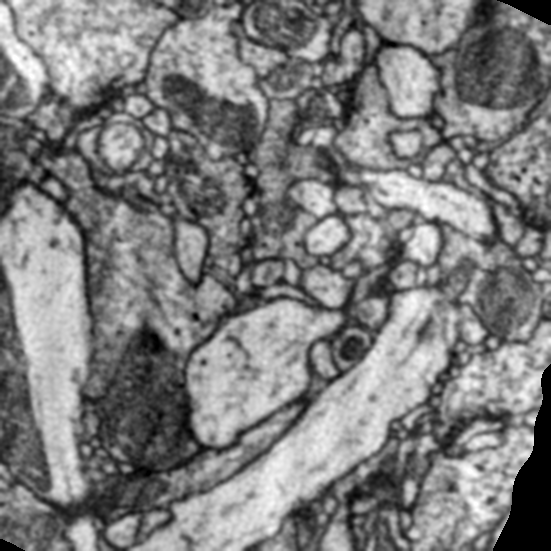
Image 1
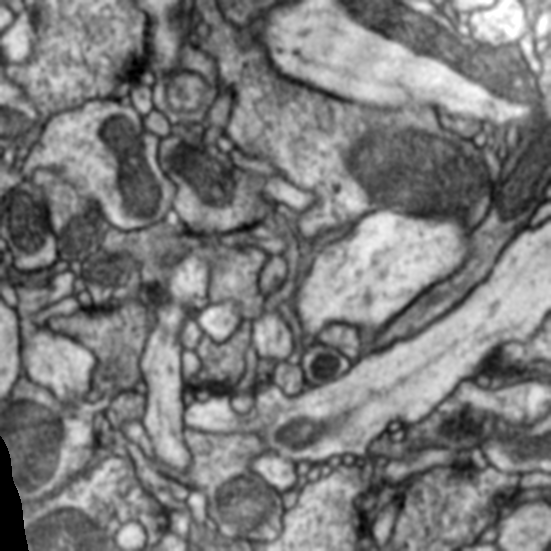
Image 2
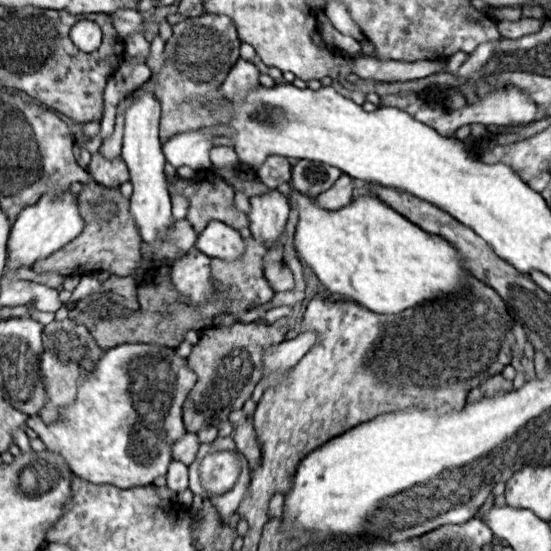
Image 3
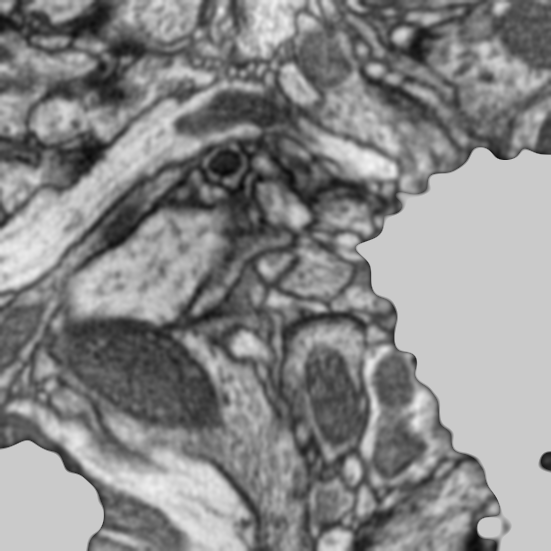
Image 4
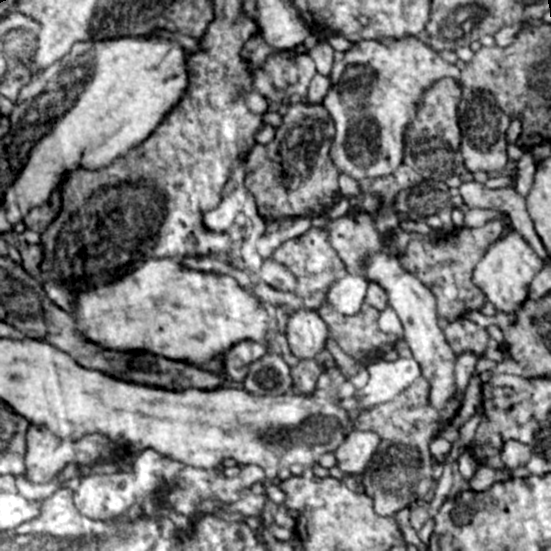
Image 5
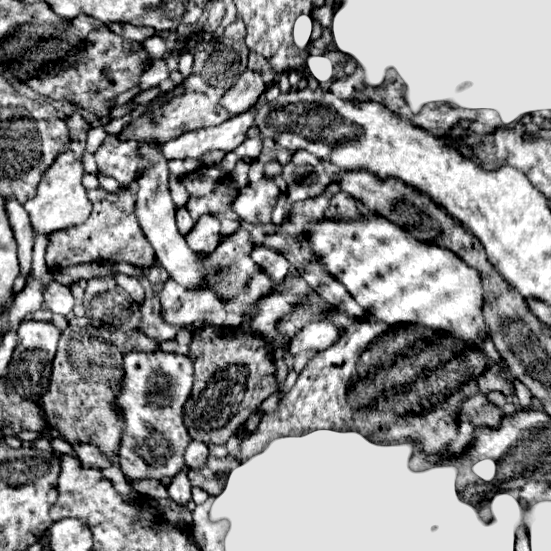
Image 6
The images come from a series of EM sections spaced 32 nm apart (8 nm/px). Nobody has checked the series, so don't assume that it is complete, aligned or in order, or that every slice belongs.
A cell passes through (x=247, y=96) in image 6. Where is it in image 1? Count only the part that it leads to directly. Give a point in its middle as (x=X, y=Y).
(x=471, y=332)

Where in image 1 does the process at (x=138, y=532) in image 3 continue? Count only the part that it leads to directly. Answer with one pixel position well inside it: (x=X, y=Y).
(x=95, y=37)

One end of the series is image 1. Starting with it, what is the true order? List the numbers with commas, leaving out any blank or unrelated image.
1, 3, 2, 5, 4, 6

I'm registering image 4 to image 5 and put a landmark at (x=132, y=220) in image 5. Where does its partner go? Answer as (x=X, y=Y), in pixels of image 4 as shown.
(x=166, y=376)

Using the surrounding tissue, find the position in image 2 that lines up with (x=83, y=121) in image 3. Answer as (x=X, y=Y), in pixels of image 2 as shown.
(x=110, y=456)

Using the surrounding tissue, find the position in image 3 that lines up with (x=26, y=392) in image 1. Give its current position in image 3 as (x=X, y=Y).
(x=478, y=459)

